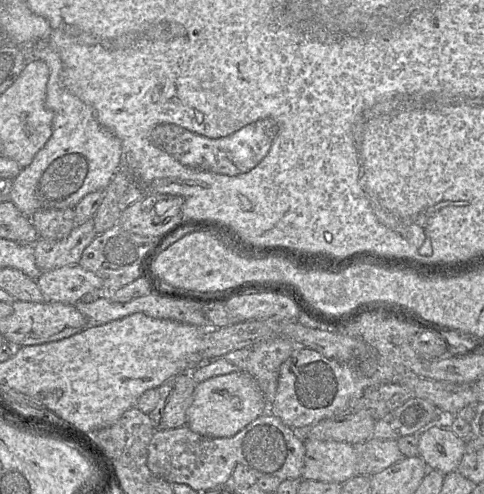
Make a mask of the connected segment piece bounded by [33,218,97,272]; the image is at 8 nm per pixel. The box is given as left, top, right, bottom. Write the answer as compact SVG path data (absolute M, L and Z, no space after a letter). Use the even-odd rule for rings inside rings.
M92 218L83 224L75 225L63 239L38 239L33 244L37 267L45 272L79 264L84 250L96 236Z

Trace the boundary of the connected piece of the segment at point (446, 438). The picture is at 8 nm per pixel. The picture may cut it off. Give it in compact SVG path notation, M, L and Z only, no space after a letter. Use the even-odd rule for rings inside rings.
M440 423L430 424L419 434L419 456L444 475L457 470L465 447L466 440Z

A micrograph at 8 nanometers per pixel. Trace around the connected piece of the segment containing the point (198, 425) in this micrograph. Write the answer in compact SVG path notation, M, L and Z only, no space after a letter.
M234 371L211 377L196 385L187 410L187 426L206 437L232 437L267 411L269 405L255 379L245 371Z

